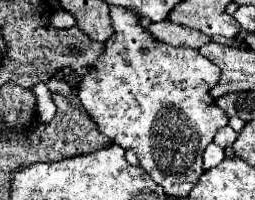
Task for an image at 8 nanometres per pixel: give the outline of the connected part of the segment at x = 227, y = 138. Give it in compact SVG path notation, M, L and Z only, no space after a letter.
M225 126L225 128L221 128L221 132L217 132L213 142L217 146L221 146L221 148L227 148L227 146L231 146L235 142L235 138L237 138L237 132L231 126Z

